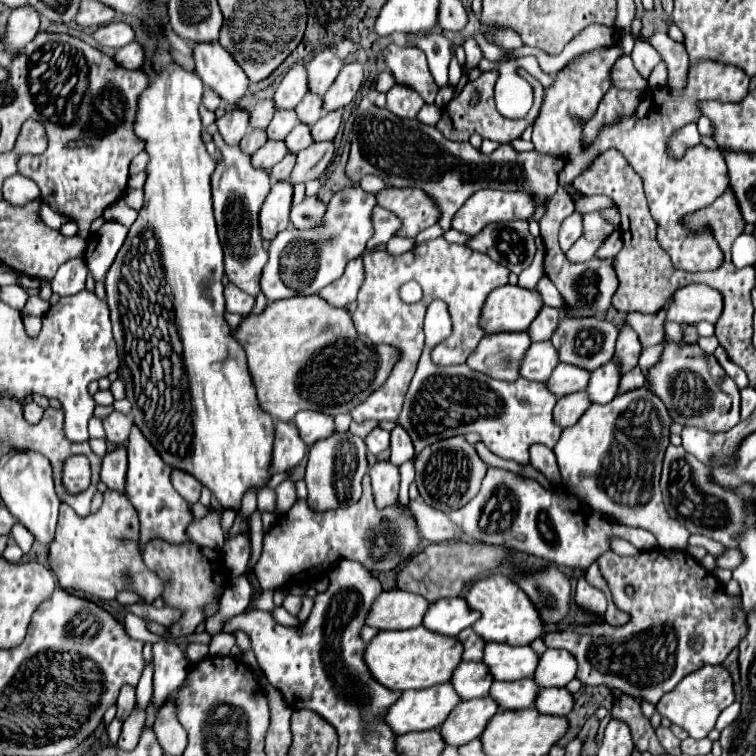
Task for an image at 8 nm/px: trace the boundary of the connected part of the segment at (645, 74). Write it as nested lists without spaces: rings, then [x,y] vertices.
[[[641,39],[635,41],[635,49],[633,49],[631,57],[633,57],[633,63],[639,69],[639,73],[641,73],[643,79],[649,79],[651,71],[661,61],[661,55],[649,43],[643,43]]]

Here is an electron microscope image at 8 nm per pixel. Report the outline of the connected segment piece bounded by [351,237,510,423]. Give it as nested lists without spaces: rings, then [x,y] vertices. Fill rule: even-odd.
[[[443,237],[423,245],[415,245],[411,251],[399,257],[387,255],[385,249],[375,249],[373,253],[365,251],[363,265],[365,265],[365,281],[357,297],[357,311],[353,313],[355,327],[359,333],[367,335],[373,343],[387,343],[399,347],[401,359],[395,363],[385,385],[379,387],[373,395],[369,395],[359,407],[355,407],[355,411],[351,411],[351,417],[355,423],[363,423],[369,419],[375,419],[377,423],[397,421],[407,393],[407,383],[411,383],[411,377],[415,375],[415,367],[423,351],[425,343],[423,317],[427,305],[433,299],[443,299],[453,311],[453,325],[455,325],[453,335],[431,351],[433,363],[461,365],[475,351],[479,341],[485,337],[485,331],[479,325],[479,317],[487,295],[493,289],[509,282],[510,271],[483,253],[471,251],[463,245],[449,245]],[[411,279],[419,281],[419,285],[423,287],[423,299],[409,305],[399,299],[397,289]]]

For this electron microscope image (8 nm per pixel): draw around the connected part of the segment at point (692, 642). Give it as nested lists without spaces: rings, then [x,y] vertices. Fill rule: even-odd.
[[[657,547],[653,551],[643,551],[637,557],[619,557],[613,555],[613,551],[607,551],[599,557],[599,567],[609,583],[615,605],[629,613],[631,621],[619,627],[601,621],[583,627],[583,631],[579,631],[579,627],[567,627],[565,631],[553,631],[543,637],[547,647],[567,649],[577,659],[577,679],[581,679],[583,685],[605,685],[609,689],[619,689],[625,695],[647,699],[655,705],[691,671],[703,665],[722,664],[731,649],[737,647],[739,639],[747,633],[741,603],[735,603],[735,599],[725,593],[723,585],[717,583],[717,579],[689,553]],[[625,585],[635,587],[633,597],[625,595]]]

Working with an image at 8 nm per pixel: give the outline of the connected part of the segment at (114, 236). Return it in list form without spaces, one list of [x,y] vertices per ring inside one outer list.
[[[105,221],[103,227],[87,241],[85,263],[95,283],[105,281],[105,275],[127,237],[127,231],[129,229],[117,221]]]

